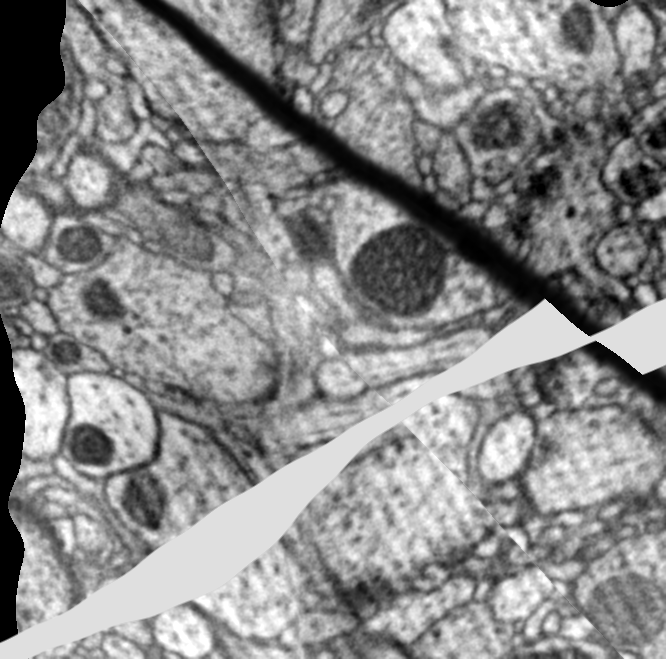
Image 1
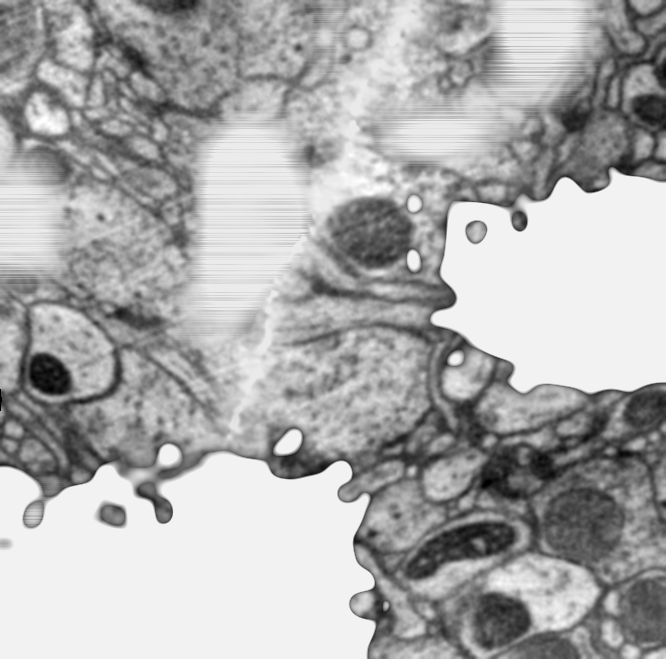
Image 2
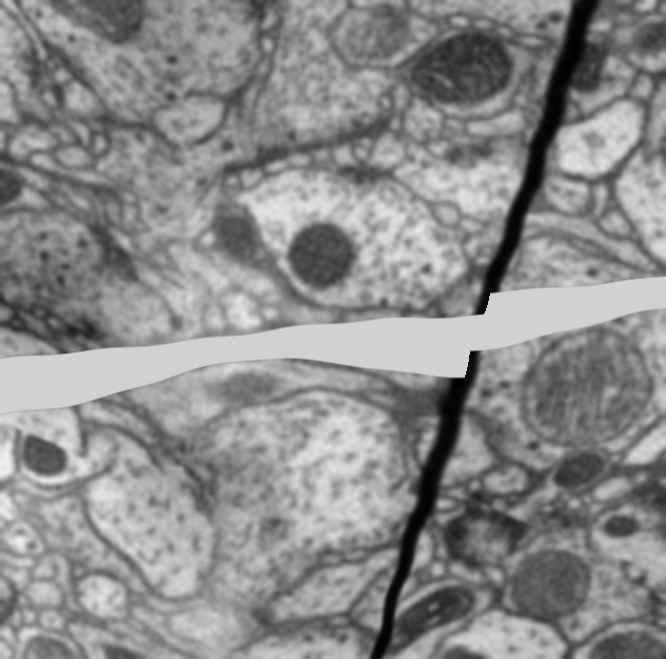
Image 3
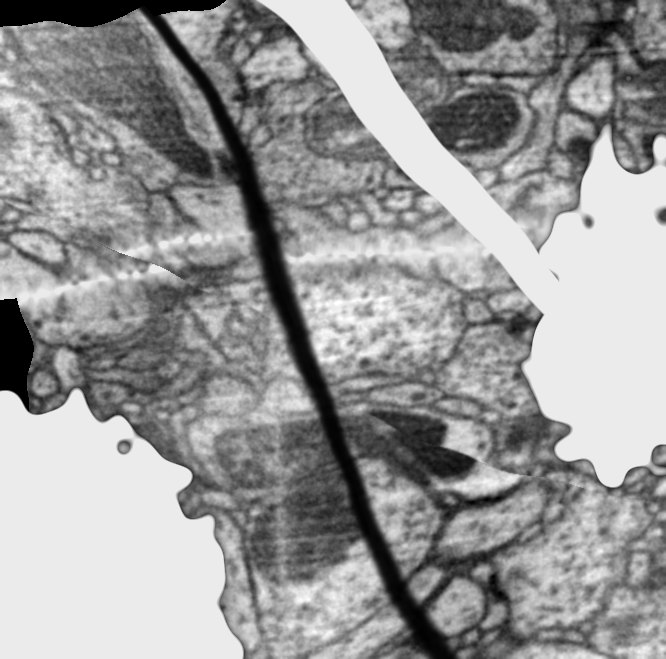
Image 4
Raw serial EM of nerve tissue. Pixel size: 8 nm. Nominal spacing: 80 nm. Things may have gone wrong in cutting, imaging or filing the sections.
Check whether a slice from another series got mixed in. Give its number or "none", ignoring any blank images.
none

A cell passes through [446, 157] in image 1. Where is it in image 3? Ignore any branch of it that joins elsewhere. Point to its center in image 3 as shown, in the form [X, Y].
[423, 123]

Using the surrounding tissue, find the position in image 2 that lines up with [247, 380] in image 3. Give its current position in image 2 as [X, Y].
[292, 317]

